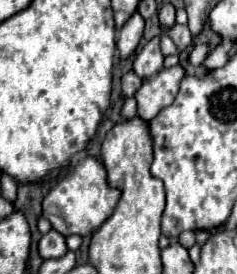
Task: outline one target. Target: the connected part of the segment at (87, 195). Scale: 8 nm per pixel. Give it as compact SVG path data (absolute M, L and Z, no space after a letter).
M93 157L79 161L67 175L61 179L45 197L43 201L43 217L49 219L55 231L61 235L89 235L93 233L103 221L107 221L121 197L121 191L111 187L107 181L107 171L103 163Z

